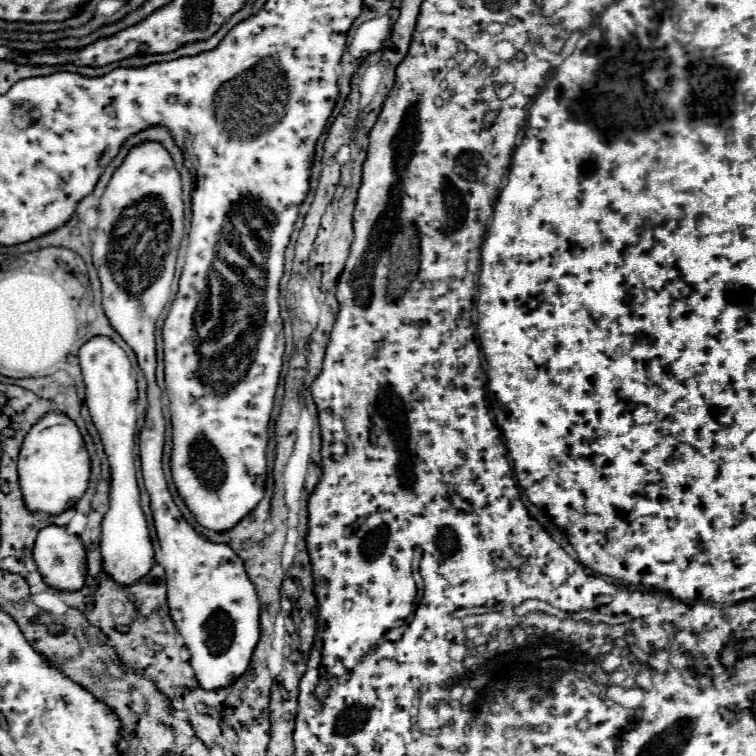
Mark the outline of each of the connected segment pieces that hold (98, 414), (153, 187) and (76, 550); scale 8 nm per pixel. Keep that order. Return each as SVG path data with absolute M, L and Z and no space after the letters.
M93 337L79 351L83 381L85 381L85 403L89 407L93 425L101 437L105 455L111 467L111 487L109 487L109 511L103 517L101 531L101 555L103 569L113 577L113 583L125 587L137 583L145 577L153 565L153 543L149 537L147 521L141 511L139 487L135 479L135 431L137 431L137 415L135 415L135 399L137 399L137 383L131 375L131 363L125 351L113 343L109 337Z
M143 143L129 151L121 167L113 173L99 205L99 223L93 231L93 265L99 273L103 311L109 325L135 351L141 371L147 379L147 389L159 389L155 383L155 321L169 301L169 289L175 273L179 241L183 237L183 201L181 177L173 159L159 143Z
M57 525L43 527L33 547L33 559L37 563L37 571L41 573L41 577L45 577L45 585L59 591L73 591L85 585L85 575L87 575L85 547L81 545L81 539L69 535L65 527L57 527Z

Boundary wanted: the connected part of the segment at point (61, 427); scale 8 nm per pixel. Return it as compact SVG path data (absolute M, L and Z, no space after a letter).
M47 413L45 417L41 417L31 427L31 431L23 441L23 447L19 451L17 471L25 505L29 505L33 513L41 511L49 515L59 515L75 507L77 501L87 491L91 475L89 453L85 449L85 441L77 425L61 413Z

